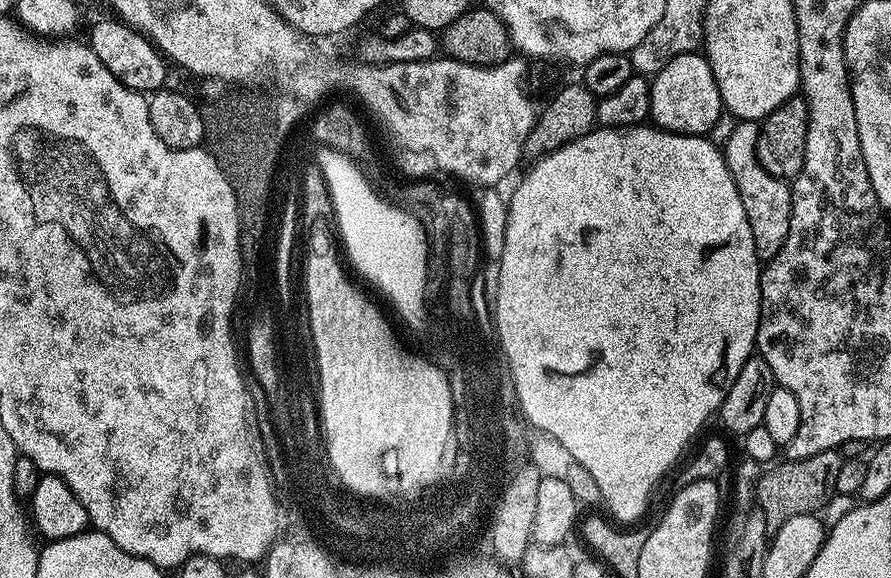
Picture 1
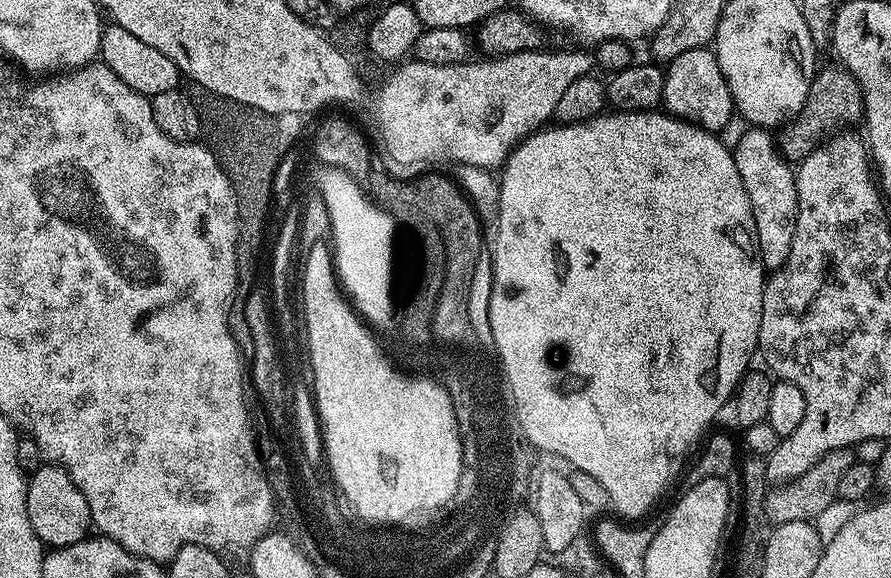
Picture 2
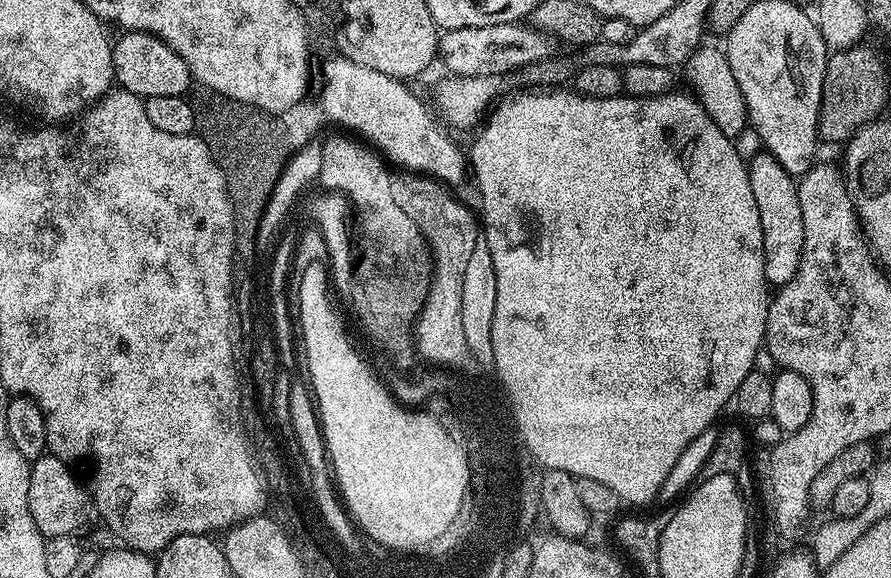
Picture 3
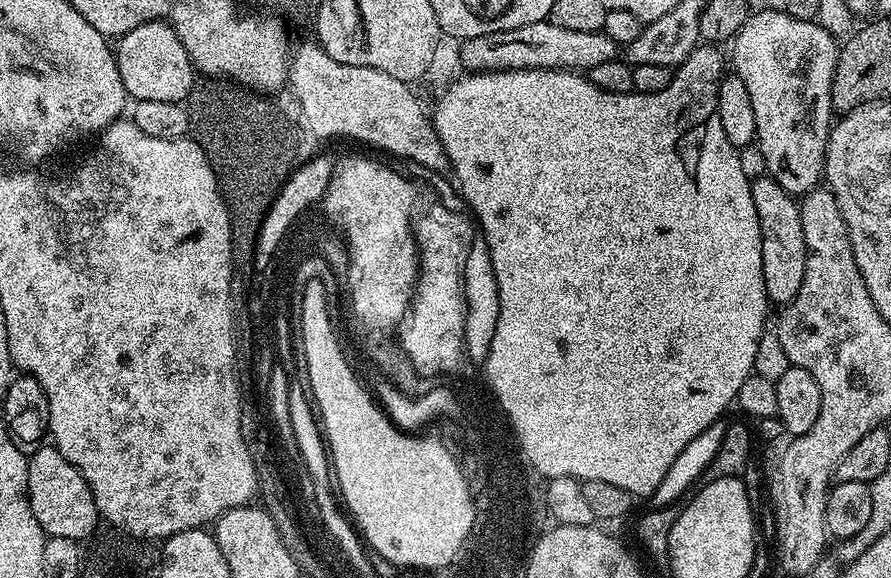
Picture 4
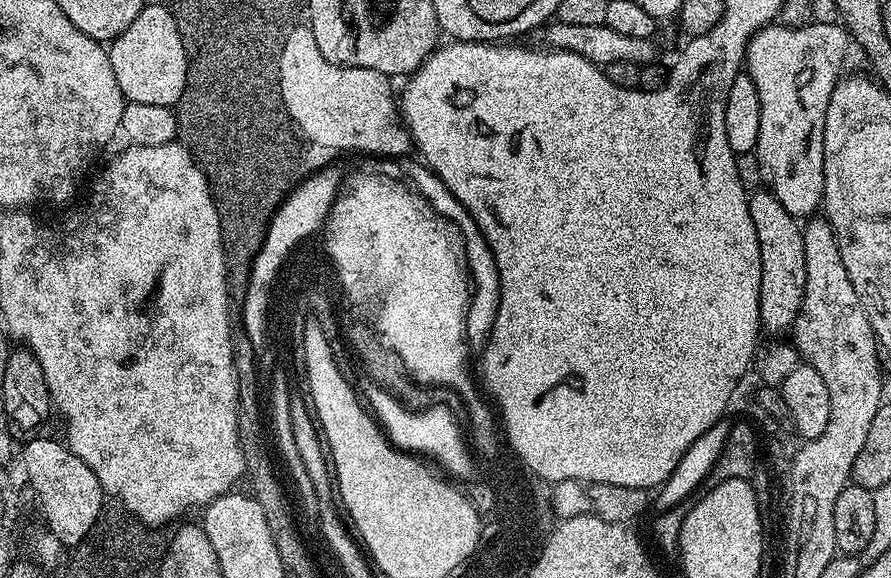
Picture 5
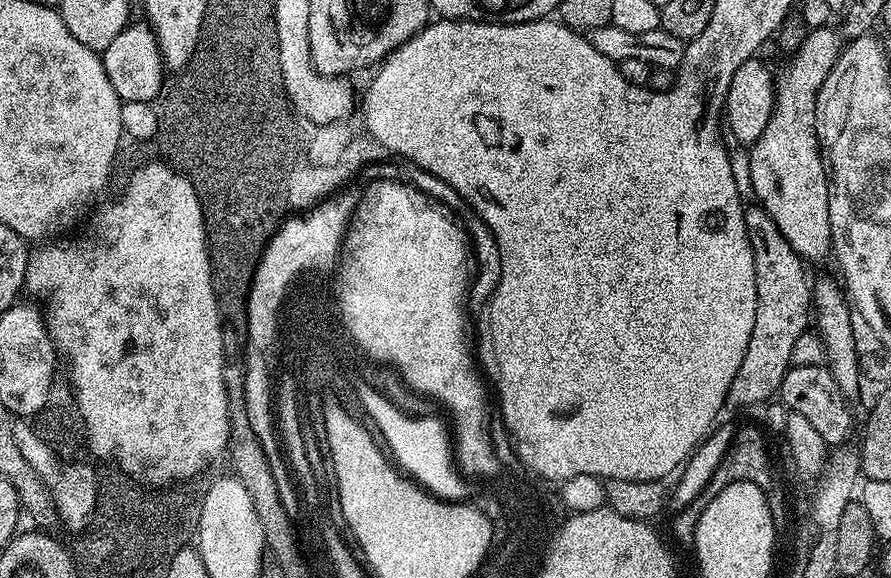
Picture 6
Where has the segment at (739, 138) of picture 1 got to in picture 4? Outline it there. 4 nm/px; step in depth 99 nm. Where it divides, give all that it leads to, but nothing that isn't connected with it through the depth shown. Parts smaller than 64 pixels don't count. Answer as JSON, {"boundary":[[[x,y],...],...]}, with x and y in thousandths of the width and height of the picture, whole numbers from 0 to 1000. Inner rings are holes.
{"boundary":[[[861,301],[844,313],[844,334],[855,405],[855,481],[860,488],[860,509],[868,528],[879,529],[896,509],[905,474],[905,405],[900,405],[898,355],[895,341],[878,329]]]}

